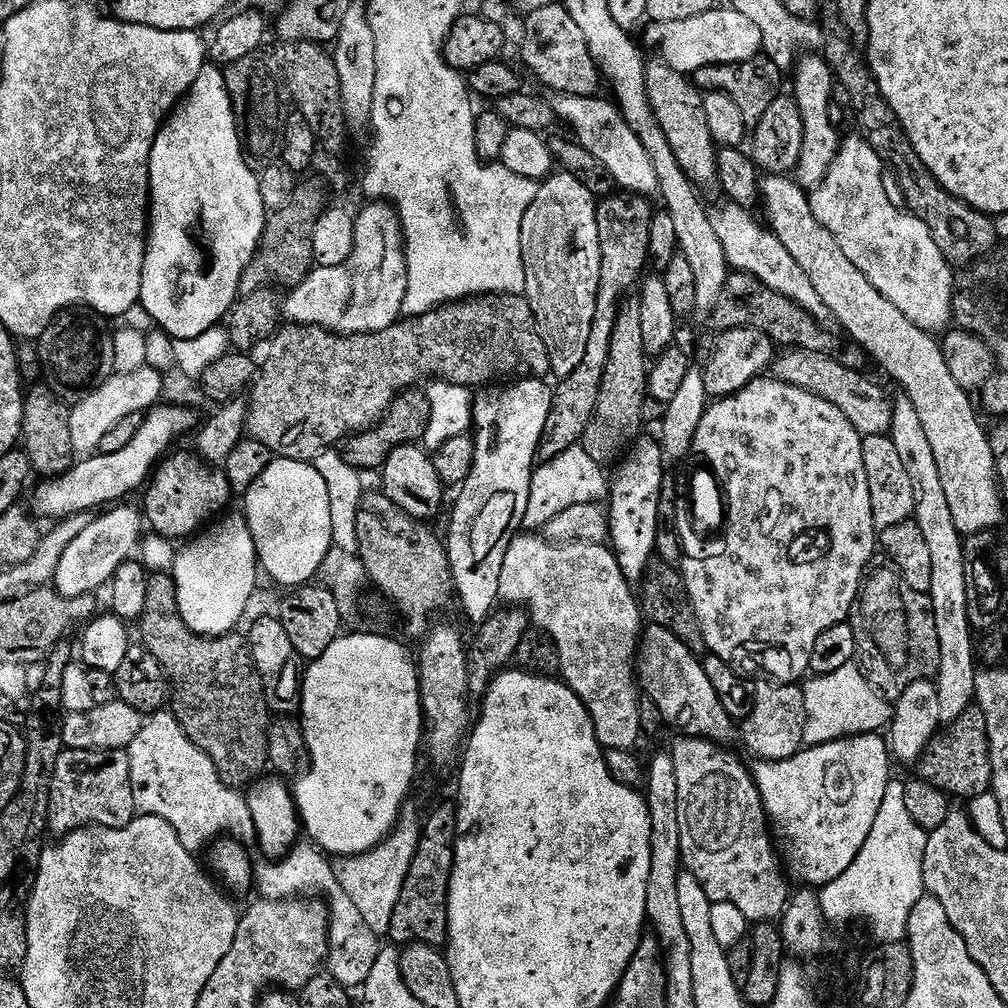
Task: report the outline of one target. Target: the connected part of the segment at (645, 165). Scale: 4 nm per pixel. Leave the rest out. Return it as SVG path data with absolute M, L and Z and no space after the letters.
M561 96L551 97L552 114L557 121L572 127L571 135L575 143L589 152L600 162L612 176L612 183L617 189L628 194L645 198L655 197L659 193L658 178L654 174L654 164L646 154L642 142L624 121L620 109L611 99L600 100L594 96Z

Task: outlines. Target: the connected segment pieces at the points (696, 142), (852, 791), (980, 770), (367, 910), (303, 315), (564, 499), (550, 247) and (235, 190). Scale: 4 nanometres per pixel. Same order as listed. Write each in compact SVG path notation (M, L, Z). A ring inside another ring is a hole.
M657 62L647 65L644 77L646 78L646 94L650 98L650 106L654 110L654 118L666 134L666 142L670 142L670 150L674 150L674 158L689 180L712 180L716 174L717 144L712 140L710 128L706 126L706 112L704 97L701 89L692 84L687 75L676 72L670 65Z
M865 734L865 735L862 735L862 736L849 736L849 737L847 737L847 738L845 738L845 739L843 739L843 740L835 740L835 741L834 741L834 742L830 742L830 743L829 743L829 744L818 744L818 745L815 745L815 746L808 746L808 747L805 747L805 748L804 748L804 749L803 749L803 750L801 750L801 751L799 751L799 752L797 752L797 753L796 753L796 755L795 755L795 756L791 756L791 757L790 757L790 758L786 758L786 759L785 759L785 760L761 760L761 761L759 761L759 762L756 762L756 763L753 763L753 765L754 765L754 766L753 766L753 768L752 768L752 780L753 780L753 782L754 782L754 783L756 783L756 792L757 792L757 794L758 794L758 795L760 795L760 800L761 800L761 802L762 802L762 803L764 803L764 812L765 812L765 813L764 813L764 812L763 812L763 815L764 815L764 816L765 816L765 817L766 817L766 820L767 820L767 816L766 816L766 815L768 815L768 820L769 820L769 821L768 821L768 820L767 820L767 823L768 823L768 824L769 824L769 825L770 825L770 828L771 828L771 824L770 824L770 823L772 823L772 828L773 828L773 829L772 829L772 828L771 828L771 831L772 831L772 832L773 832L773 833L774 833L774 836L775 836L775 832L774 832L774 831L776 831L776 836L777 836L777 837L776 837L776 836L775 836L775 839L776 839L776 840L777 840L777 841L778 841L778 844L779 844L779 840L778 840L778 839L780 839L780 844L781 844L781 846L782 846L782 847L784 847L784 856L783 856L783 852L782 852L782 860L783 860L783 863L784 863L784 864L785 864L785 865L786 865L786 872L787 872L787 875L788 875L788 876L789 876L789 877L791 877L791 879L792 879L792 880L793 880L793 881L795 881L795 880L794 880L794 879L796 879L796 880L801 880L801 882L802 882L802 883L804 883L804 884L801 884L801 885L804 885L804 886L823 886L823 885L826 885L826 884L829 884L829 883L830 883L830 882L834 882L834 878L838 878L838 877L839 877L839 876L841 876L841 875L842 875L842 874L846 874L846 870L850 870L850 862L854 862L854 858L858 858L858 854L859 854L859 853L860 853L860 851L861 851L861 850L862 850L862 846L863 846L863 845L864 845L864 843L865 843L865 842L866 842L866 838L867 838L867 837L868 837L868 835L869 835L869 834L870 834L870 830L871 830L871 829L872 829L872 827L873 827L873 826L874 826L874 822L875 822L875 821L876 821L876 819L877 819L877 818L878 818L878 810L879 810L879 809L880 809L880 807L881 807L881 806L882 806L882 802L883 802L883 801L884 801L884 795L885 795L885 794L886 794L886 790L887 790L887 789L888 789L888 785L889 785L889 783L890 783L890 777L888 777L888 764L889 764L889 765L890 765L890 744L889 744L889 741L888 741L888 740L887 740L887 739L885 739L885 737L884 737L884 740L883 740L883 738L882 738L882 737L883 737L883 735L880 735L880 734Z
M969 710L947 725L928 743L928 749L919 761L919 779L937 788L949 797L980 796L989 791L992 783L992 767L988 758L988 735L984 719L979 711Z
M400 826L369 852L360 856L345 856L333 863L332 869L338 878L338 886L346 890L350 902L354 902L354 910L362 914L362 922L366 922L372 932L387 933L394 906L398 906L398 894L402 894L402 882L406 882L406 874L410 874L410 862L414 862L419 841L419 831L407 832Z
M386 202L365 205L354 216L354 244L350 258L346 258L342 266L313 267L308 277L283 297L285 321L326 328L329 332L359 334L381 332L401 319L408 289L408 267L404 261L400 219Z
M577 446L558 454L558 458L543 461L542 467L546 474L533 471L530 490L528 491L528 524L539 529L554 514L562 514L562 510L570 510L570 506L582 506L583 504L597 503L609 491L609 477L604 477L605 469L582 446Z
M553 174L540 184L534 202L530 202L522 218L520 241L526 274L523 295L532 311L535 331L540 333L548 355L548 371L556 378L578 370L594 322L600 281L596 206L592 192L586 190L578 178Z
M205 63L203 70L192 83L192 89L187 96L172 109L167 120L160 125L160 130L154 138L154 146L150 150L148 159L148 191L150 193L150 227L146 237L144 250L144 265L142 266L142 286L140 287L139 303L147 310L153 325L159 326L172 337L173 341L194 339L211 328L217 327L232 310L241 295L240 279L246 266L252 260L260 239L264 233L266 209L260 193L260 177L251 172L249 161L246 159L244 149L240 146L240 135L236 129L236 115L232 109L232 99L224 81L224 73L217 65Z

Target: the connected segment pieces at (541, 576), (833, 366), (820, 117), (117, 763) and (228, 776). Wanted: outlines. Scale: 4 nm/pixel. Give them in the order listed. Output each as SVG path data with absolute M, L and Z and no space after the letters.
M520 534L512 541L512 545L506 550L506 558L502 562L502 570L498 578L498 586L496 591L501 601L505 600L505 605L520 606L516 604L528 604L527 615L530 617L531 623L535 625L539 631L552 641L552 647L556 649L558 658L560 659L559 675L562 677L563 683L568 685L568 689L576 695L577 699L584 704L584 711L587 712L593 730L596 732L596 741L599 742L601 749L607 750L632 750L635 749L635 744L642 737L642 729L640 727L640 705L642 703L641 693L638 691L638 681L634 675L634 661L642 635L642 608L638 603L637 597L628 590L630 584L624 579L623 574L616 561L616 555L611 548L604 544L549 544L547 540L539 535L524 536Z
M784 350L773 359L770 369L775 379L786 382L790 386L798 386L798 390L806 390L842 410L846 418L859 432L861 437L882 436L892 426L892 400L872 380L867 380L860 372L831 360L831 355L823 352L802 352Z
M803 56L799 57L798 63L795 65L796 81L792 84L793 93L791 92L796 102L796 108L800 111L800 120L804 124L800 157L796 159L794 165L794 179L801 188L811 190L817 188L824 180L828 167L832 164L837 149L840 148L842 136L841 133L836 133L839 132L837 125L828 122L828 106L832 103L834 95L834 73L823 57Z
M64 750L54 766L54 774L48 791L48 819L46 828L57 837L95 826L98 828L124 828L129 817L116 816L130 800L128 774L130 764L124 750L103 752L102 750Z
M149 575L148 589L146 590L146 606L144 612L140 615L138 621L140 627L140 636L142 646L149 652L158 662L158 666L164 671L164 679L170 689L170 711L176 720L182 726L182 730L190 738L190 742L194 742L194 746L198 746L198 750L202 750L202 754L206 754L206 758L210 758L214 762L215 769L219 774L220 781L228 788L237 790L245 789L253 781L262 776L268 768L268 730L270 720L264 717L266 713L266 705L264 703L264 691L260 685L260 677L256 674L256 667L252 665L252 656L248 652L248 646L243 635L229 634L227 636L199 636L197 632L191 632L186 626L186 622L180 617L180 613L176 610L176 589L172 582L171 575L156 576Z

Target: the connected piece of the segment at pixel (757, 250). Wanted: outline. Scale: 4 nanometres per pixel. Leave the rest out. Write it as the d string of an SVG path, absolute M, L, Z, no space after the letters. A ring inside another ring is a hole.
M724 202L721 208L711 209L710 217L714 234L718 236L718 242L722 244L722 250L726 254L729 265L737 272L750 274L762 282L770 290L792 300L800 308L804 308L809 315L821 322L829 319L826 306L818 294L814 291L814 286L802 274L802 268L794 258L790 258L790 250L778 242L778 238L773 234L771 228L760 224L752 218L753 213L747 208L739 208L737 204Z

